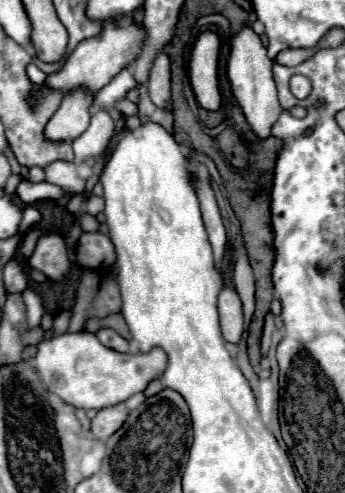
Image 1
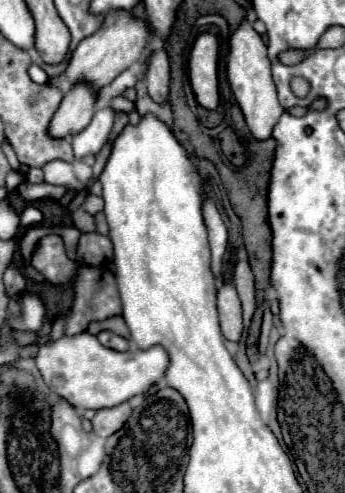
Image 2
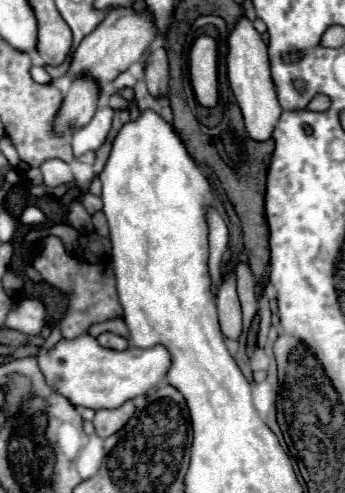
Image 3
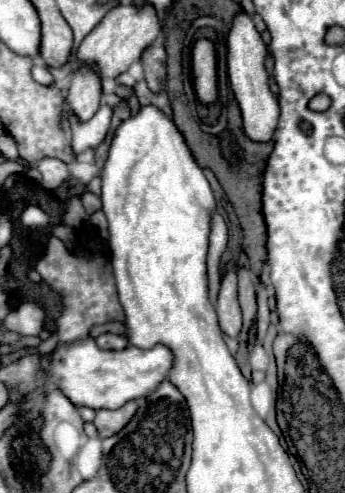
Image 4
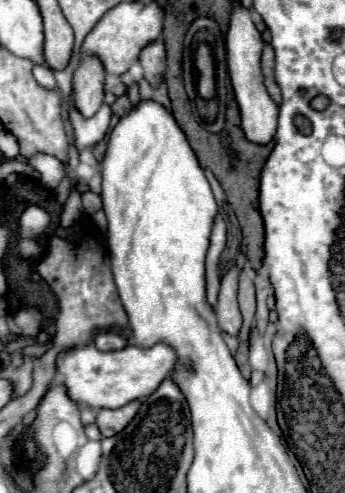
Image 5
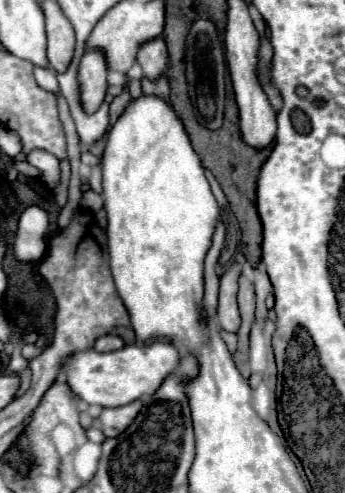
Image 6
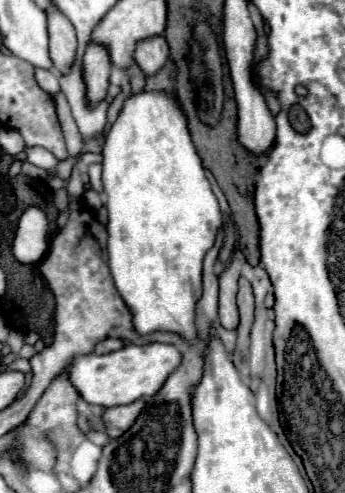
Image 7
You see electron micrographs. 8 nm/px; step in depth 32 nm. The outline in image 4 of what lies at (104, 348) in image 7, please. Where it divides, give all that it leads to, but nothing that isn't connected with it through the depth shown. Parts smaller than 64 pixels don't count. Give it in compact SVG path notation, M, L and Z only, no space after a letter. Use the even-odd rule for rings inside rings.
M100 334L100 338L96 338L96 344L106 350L124 350L128 346L128 340L118 334Z

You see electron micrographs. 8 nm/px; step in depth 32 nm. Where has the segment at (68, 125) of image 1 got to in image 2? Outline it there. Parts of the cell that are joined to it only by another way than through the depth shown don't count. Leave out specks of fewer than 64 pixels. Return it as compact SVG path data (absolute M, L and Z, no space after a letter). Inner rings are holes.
M74 84L62 98L62 104L50 120L48 134L52 138L66 138L80 134L92 120L96 92L88 84Z

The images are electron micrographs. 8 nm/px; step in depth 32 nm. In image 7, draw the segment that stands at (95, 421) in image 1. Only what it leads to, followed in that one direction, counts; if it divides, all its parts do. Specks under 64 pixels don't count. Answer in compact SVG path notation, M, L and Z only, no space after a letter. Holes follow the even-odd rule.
M136 400L136 402L126 404L126 406L106 408L104 414L102 414L102 422L104 422L106 434L110 438L122 436L132 426L132 420L136 420L136 416L140 414L142 408L144 408L144 400Z

